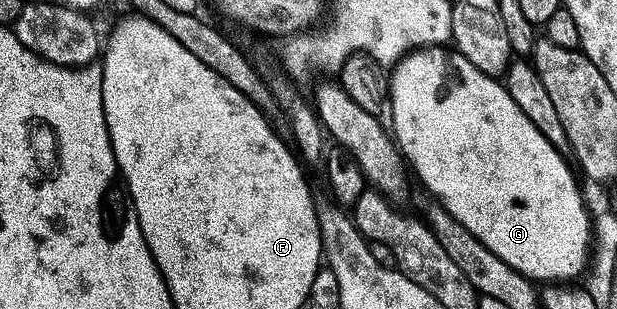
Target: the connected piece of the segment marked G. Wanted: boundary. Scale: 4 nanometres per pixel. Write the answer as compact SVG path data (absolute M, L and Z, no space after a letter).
M422 47L410 51L392 69L389 107L391 115L393 111L391 134L412 174L414 171L437 198L434 200L495 257L538 285L565 285L586 274L594 224L585 208L578 176L570 160L519 109L504 82L484 75L456 49Z

